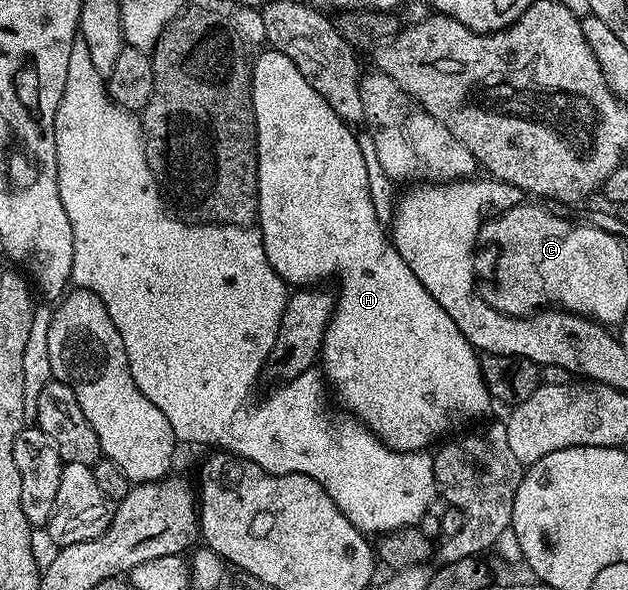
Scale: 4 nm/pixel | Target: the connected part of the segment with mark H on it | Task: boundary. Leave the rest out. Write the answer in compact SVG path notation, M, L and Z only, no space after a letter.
M267 48L267 53L262 53L252 61L252 103L254 104L254 122L258 128L258 220L257 228L262 231L262 242L264 251L268 255L268 263L280 275L280 279L290 287L314 287L319 283L326 283L329 277L338 277L342 286L336 289L336 304L334 314L330 316L330 322L324 335L322 352L320 354L320 369L328 382L329 388L338 392L338 397L347 405L349 412L357 417L362 424L367 425L380 438L389 449L395 449L401 453L416 453L429 450L439 439L445 438L449 429L454 429L457 425L462 425L465 421L474 421L477 417L482 417L492 406L490 391L482 378L482 362L479 350L464 339L460 327L432 299L432 295L412 275L412 267L400 259L400 251L396 251L393 240L384 230L384 223L376 215L376 207L372 207L372 195L368 191L368 170L364 167L364 155L360 155L360 143L358 142L355 130L347 122L332 111L330 104L308 83L306 74L301 73L298 64L293 57L284 55L278 49Z

